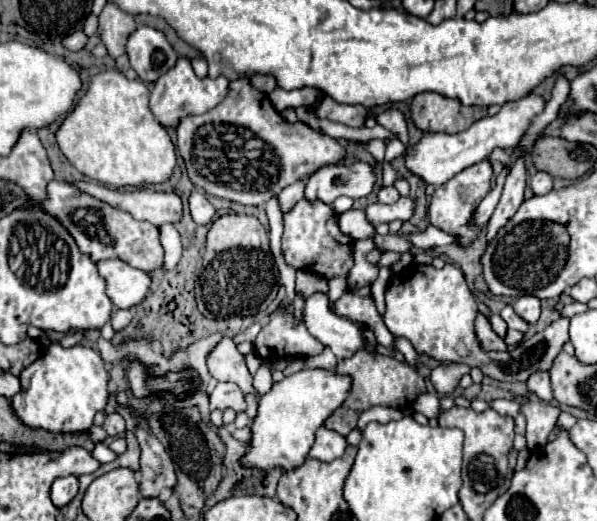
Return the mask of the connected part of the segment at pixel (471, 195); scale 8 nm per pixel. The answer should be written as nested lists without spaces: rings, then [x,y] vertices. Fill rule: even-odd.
[[[488,158],[474,164],[474,166],[464,168],[452,180],[448,180],[446,184],[442,184],[434,190],[430,204],[428,204],[428,222],[436,228],[442,228],[444,232],[462,232],[458,242],[470,244],[478,236],[480,228],[466,228],[466,224],[472,218],[478,202],[490,192],[490,182],[492,182],[492,164],[490,164]]]

